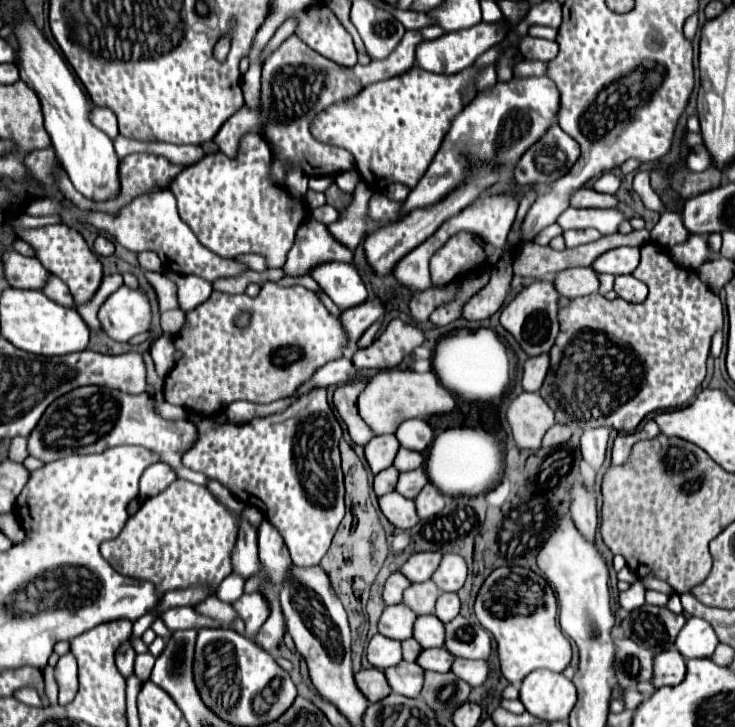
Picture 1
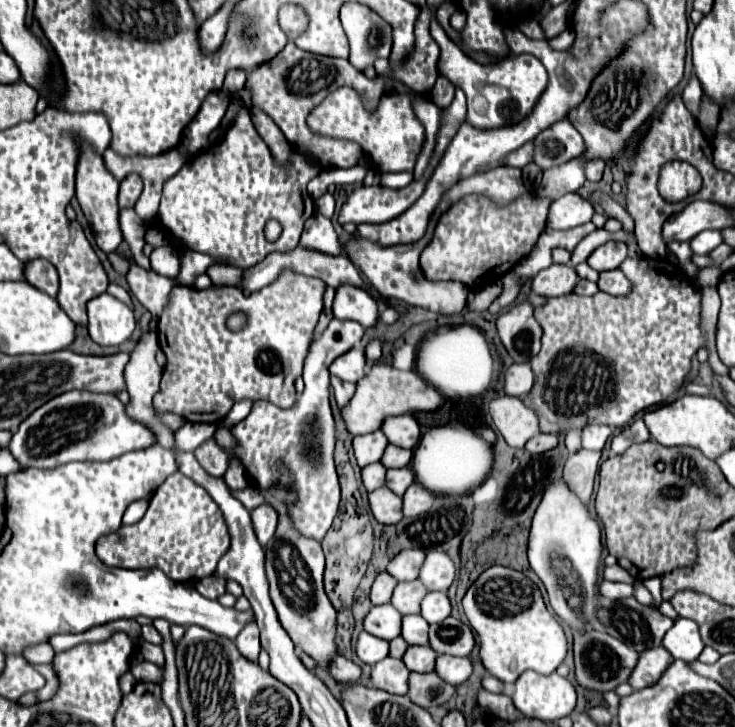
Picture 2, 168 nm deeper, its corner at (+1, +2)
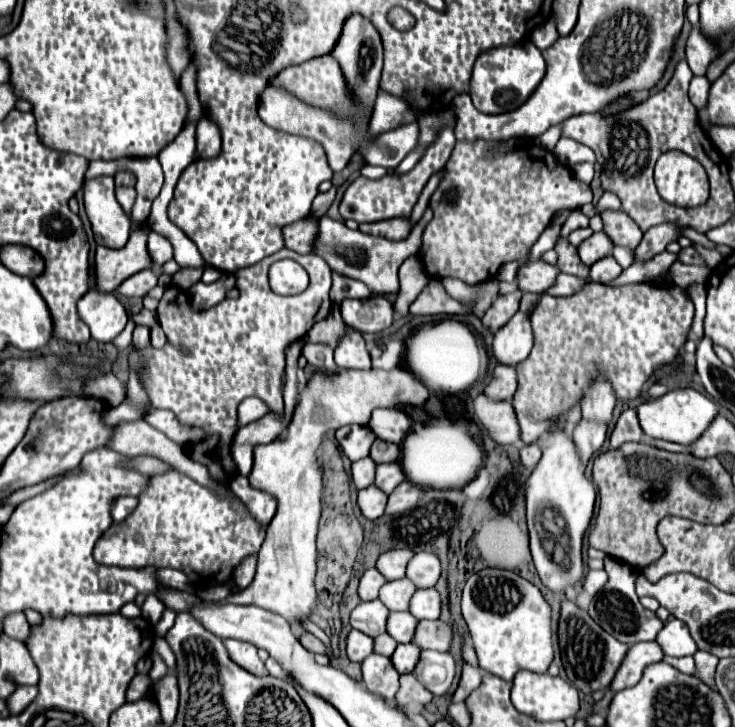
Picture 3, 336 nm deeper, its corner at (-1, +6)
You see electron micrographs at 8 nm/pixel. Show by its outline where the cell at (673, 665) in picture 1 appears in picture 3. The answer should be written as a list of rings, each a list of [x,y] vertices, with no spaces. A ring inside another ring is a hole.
[[[638,642],[636,646],[630,646],[624,662],[620,664],[620,670],[616,670],[616,678],[612,680],[610,690],[618,692],[638,684],[642,670],[654,662],[660,662],[662,656],[664,654],[656,642]]]

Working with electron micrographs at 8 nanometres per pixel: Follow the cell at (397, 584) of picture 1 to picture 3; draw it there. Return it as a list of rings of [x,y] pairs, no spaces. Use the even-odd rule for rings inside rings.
[[[370,568],[362,574],[360,578],[360,586],[358,586],[358,596],[362,600],[376,600],[378,598],[378,590],[380,586],[386,582],[386,578],[376,570],[376,568]]]

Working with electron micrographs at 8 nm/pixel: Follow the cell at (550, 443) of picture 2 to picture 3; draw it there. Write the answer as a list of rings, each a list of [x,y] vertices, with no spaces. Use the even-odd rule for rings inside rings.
[[[528,444],[528,446],[522,446],[520,450],[520,462],[524,468],[534,468],[540,460],[540,448],[536,444]]]

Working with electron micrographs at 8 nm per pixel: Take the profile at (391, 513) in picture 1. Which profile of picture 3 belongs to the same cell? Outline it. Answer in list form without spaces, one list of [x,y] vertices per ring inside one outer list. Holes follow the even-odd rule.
[[[368,486],[364,490],[358,490],[358,506],[360,506],[362,516],[366,516],[368,520],[376,520],[384,514],[386,500],[388,500],[388,496],[376,486]]]

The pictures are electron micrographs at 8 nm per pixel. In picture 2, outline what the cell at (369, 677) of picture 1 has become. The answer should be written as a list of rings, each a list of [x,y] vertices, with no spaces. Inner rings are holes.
[[[342,654],[334,656],[330,664],[330,674],[340,682],[340,684],[356,684],[362,676],[362,668],[354,664],[352,660],[346,660]]]

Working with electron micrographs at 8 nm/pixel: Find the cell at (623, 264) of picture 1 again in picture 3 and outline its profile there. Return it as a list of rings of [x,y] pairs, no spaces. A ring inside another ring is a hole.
[[[596,232],[578,246],[578,256],[586,266],[592,266],[596,260],[608,256],[612,248],[614,244],[610,242],[610,238],[604,232]]]

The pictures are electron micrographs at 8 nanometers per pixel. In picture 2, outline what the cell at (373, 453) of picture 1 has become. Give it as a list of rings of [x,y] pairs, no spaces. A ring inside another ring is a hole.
[[[376,430],[372,434],[354,436],[352,446],[354,446],[354,456],[358,460],[358,466],[364,468],[368,464],[382,460],[382,454],[384,454],[388,442],[386,442],[386,436],[382,434],[382,430]]]

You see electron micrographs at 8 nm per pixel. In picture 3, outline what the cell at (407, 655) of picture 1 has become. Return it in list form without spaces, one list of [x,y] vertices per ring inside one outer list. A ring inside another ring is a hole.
[[[380,634],[380,636],[374,638],[374,652],[376,652],[376,654],[390,656],[396,646],[398,646],[398,644],[396,644],[392,638],[388,638],[388,634]]]

